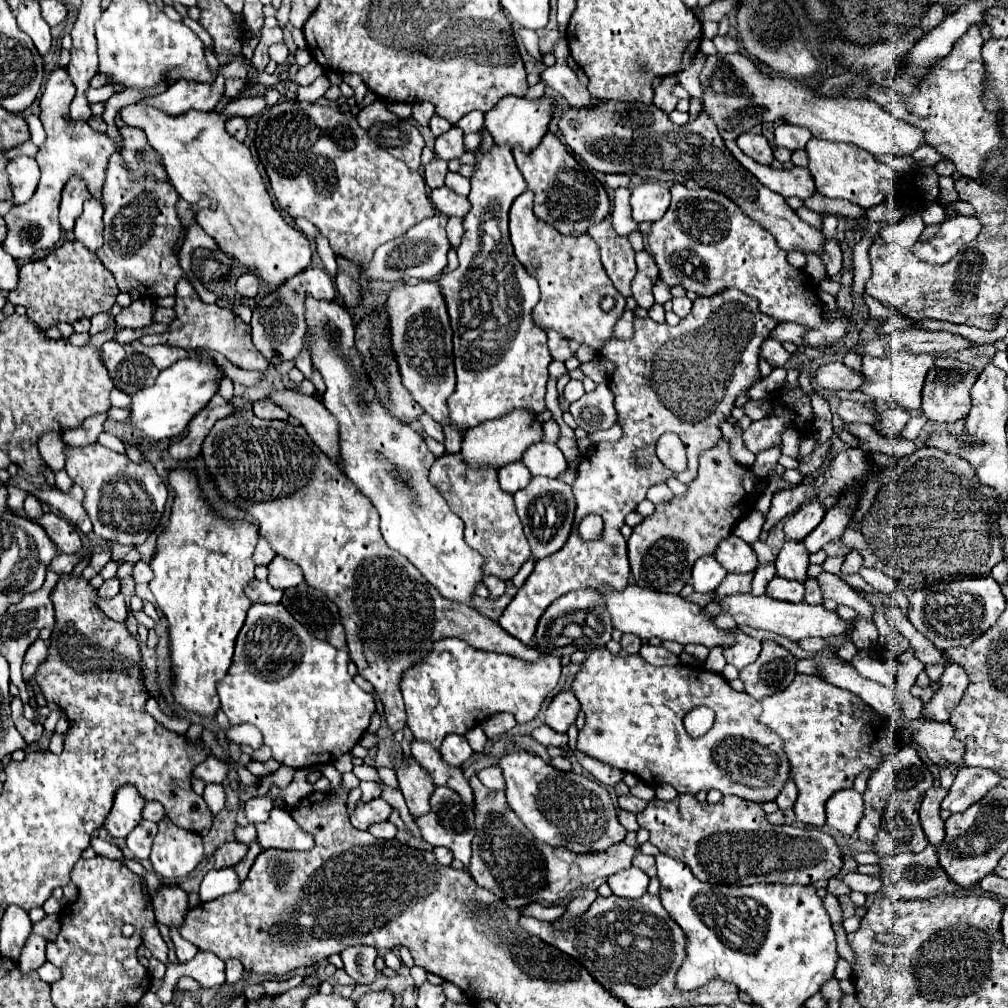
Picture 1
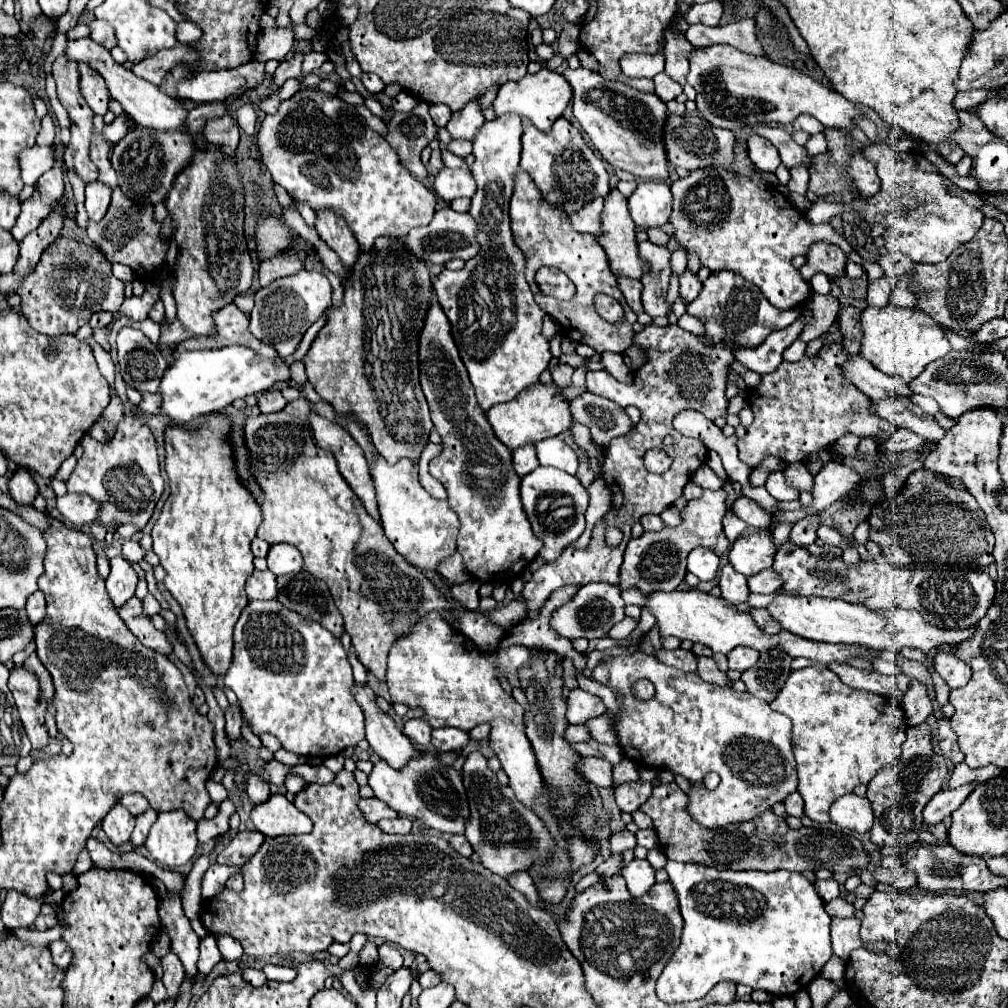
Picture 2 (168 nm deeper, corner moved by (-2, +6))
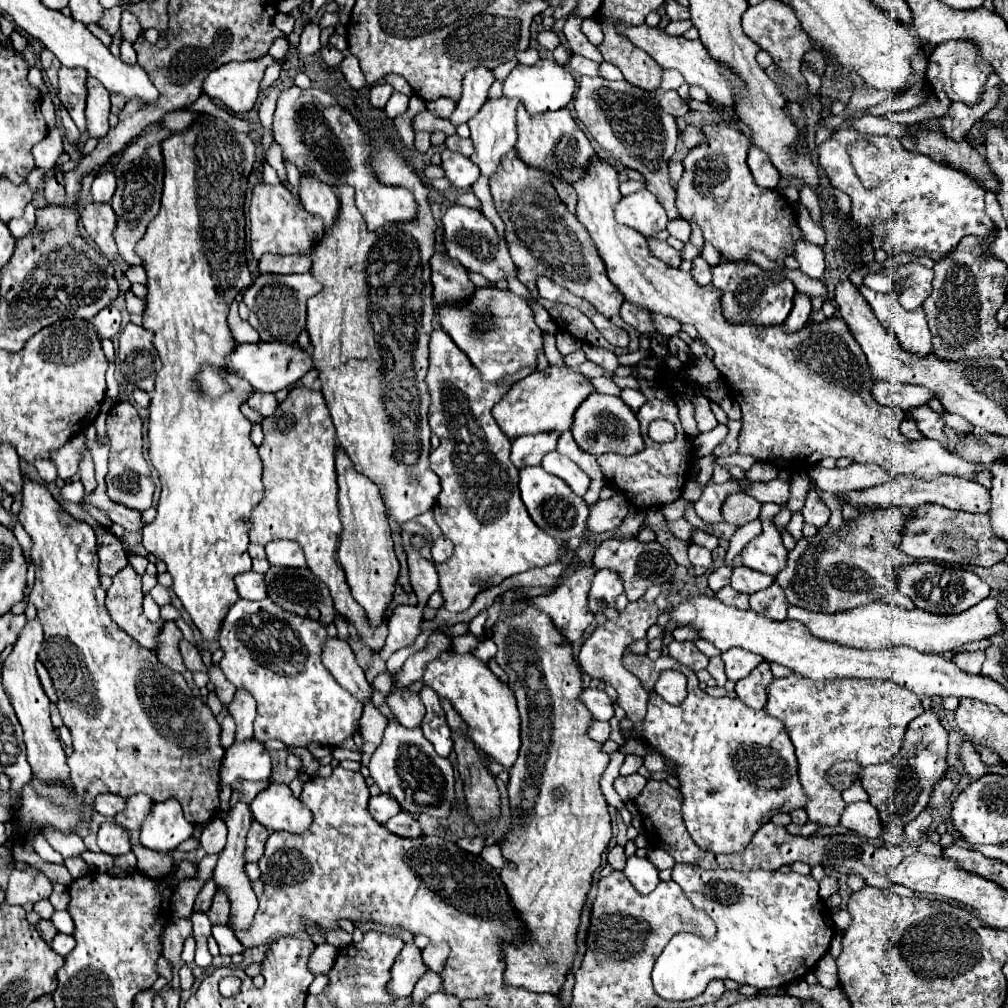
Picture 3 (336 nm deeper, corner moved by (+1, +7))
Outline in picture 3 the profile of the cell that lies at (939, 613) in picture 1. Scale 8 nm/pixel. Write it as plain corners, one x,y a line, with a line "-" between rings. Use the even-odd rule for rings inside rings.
916,563
908,565
900,571
900,593
910,597
918,609
938,613
938,615
950,615
950,613
962,613
970,609
972,605
980,603
990,595
990,587
972,571
966,571
958,565
946,565
946,563

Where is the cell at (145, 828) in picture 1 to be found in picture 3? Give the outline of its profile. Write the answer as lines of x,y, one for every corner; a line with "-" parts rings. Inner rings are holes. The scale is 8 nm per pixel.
144,793
130,795
126,799
126,807
122,809
122,813
116,813
114,821
128,831
138,831
146,813
150,811
150,805
152,805
152,801

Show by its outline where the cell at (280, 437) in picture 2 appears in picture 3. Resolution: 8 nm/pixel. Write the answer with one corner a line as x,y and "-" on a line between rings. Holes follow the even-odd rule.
304,385
292,387
288,397
278,405
276,413
262,421
262,429
264,441
258,447
258,453
264,463
262,481
266,487
266,497
252,509
250,543
266,545
278,539
300,543
312,573
316,573
316,577
320,577
320,581
328,585
336,611
346,617
346,621
356,629
360,641
366,643
368,649
380,651
388,635
388,621
384,621
380,627
368,625
362,607
354,601
351,590
348,589
344,569
340,569
340,563
336,561
336,543
342,535
336,499
338,485
334,471
336,435
322,393
312,391

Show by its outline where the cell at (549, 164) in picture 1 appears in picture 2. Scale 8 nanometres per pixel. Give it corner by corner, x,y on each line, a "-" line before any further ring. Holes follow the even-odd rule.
557,118
549,132
537,130
531,122
523,122
521,142
521,168
533,178
535,186
543,194
543,200
555,208
561,208
567,216
581,210
587,202
609,194
609,176
603,160
593,154
581,132
565,118

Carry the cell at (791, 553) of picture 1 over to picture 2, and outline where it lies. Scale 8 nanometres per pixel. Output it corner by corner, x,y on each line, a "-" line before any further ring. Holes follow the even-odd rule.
811,516
811,518
799,520
799,522
793,526
791,534
789,534
791,544
795,544
795,546
799,546
799,548
813,544
813,542
817,540
817,534
815,534
817,526
819,526
819,516

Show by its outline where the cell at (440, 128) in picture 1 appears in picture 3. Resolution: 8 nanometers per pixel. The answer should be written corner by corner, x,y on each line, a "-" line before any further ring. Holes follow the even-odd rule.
440,97
440,99
436,99
436,101
426,103
426,109
428,109
430,113
438,115
438,117
450,117
452,111
454,111
454,105
456,105
456,103
454,103
450,97

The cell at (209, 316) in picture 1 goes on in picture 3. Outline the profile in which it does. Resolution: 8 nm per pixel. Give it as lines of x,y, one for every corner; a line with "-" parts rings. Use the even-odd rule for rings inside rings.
236,301
230,305
228,325
230,325
230,331
232,331
234,339
236,339
236,343
256,343
256,341
260,341
256,329
248,321
240,319
240,315
238,315
238,303

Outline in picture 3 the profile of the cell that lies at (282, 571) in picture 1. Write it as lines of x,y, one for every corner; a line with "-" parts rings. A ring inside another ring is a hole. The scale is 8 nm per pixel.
278,539
266,545
266,555
272,565
282,565
282,567
306,567
304,551
296,541
288,539

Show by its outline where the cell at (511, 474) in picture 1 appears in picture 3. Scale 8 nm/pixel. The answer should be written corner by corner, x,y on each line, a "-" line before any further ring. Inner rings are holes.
534,433
528,437
518,437
512,441
512,463
522,469
530,465
540,465
544,453
556,449
560,433

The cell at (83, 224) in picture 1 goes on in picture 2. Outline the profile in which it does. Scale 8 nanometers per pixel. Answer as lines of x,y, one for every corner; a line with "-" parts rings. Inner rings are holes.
91,182
85,186
85,210
89,214
91,222
99,222
107,208
109,208
109,200
111,200
111,188
101,184
101,182

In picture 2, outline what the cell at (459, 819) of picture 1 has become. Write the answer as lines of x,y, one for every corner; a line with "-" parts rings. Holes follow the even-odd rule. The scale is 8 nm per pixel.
423,752
419,760
413,760
403,772
389,768
387,762
379,760
369,774
369,786
375,796
387,802
399,816
415,818
433,830
447,834
465,834
465,824
469,818
469,804
461,776
455,768
435,762
437,756

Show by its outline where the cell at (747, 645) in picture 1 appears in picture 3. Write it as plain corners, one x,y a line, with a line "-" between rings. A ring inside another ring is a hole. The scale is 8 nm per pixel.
740,647
724,651
720,657
722,657
724,665
726,665
726,675
728,675
728,679
732,679
732,681
738,681
738,679
750,675
750,671
752,671
758,663
764,661
760,655
754,655
754,653
746,651
746,649
740,649

